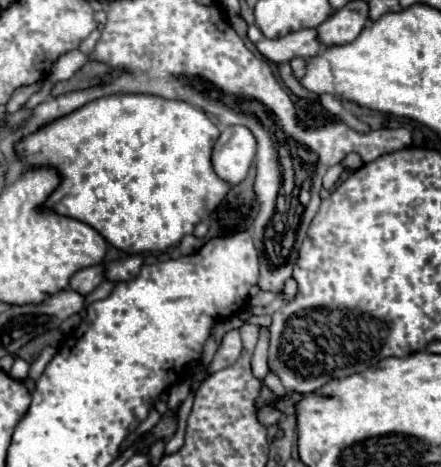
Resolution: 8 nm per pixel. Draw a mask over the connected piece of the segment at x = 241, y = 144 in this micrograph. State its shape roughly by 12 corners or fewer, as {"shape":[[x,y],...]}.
{"shape":[[226,126],[212,148],[212,168],[240,184],[256,156],[248,128]]}

